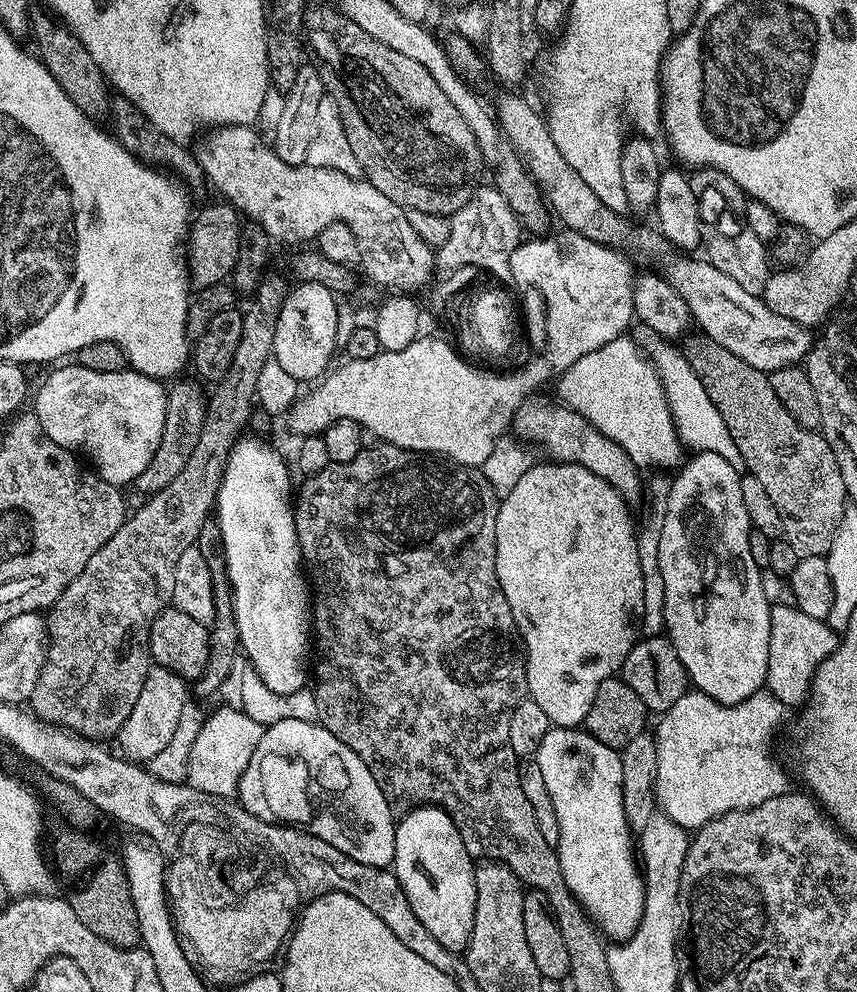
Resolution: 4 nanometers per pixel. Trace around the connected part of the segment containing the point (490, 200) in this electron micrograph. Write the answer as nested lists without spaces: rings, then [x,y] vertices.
[[[481,185],[462,210],[450,217],[450,238],[435,253],[434,260],[441,269],[465,264],[469,270],[480,268],[492,274],[507,273],[510,254],[522,242],[523,227],[511,210],[506,198],[493,186]]]

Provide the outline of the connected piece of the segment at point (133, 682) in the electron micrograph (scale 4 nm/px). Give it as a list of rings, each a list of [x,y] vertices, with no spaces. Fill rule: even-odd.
[[[278,280],[270,281],[268,288],[256,288],[254,303],[243,311],[242,337],[234,354],[233,365],[226,372],[226,377],[215,385],[212,401],[207,401],[202,438],[198,438],[198,446],[194,446],[186,466],[182,466],[178,478],[174,478],[170,486],[151,493],[145,499],[148,501],[133,516],[131,513],[125,519],[118,534],[114,534],[114,538],[110,538],[110,542],[106,542],[106,546],[102,546],[102,550],[98,550],[98,554],[86,562],[82,574],[78,574],[78,578],[74,578],[74,582],[70,582],[70,586],[66,586],[52,607],[47,609],[44,665],[38,674],[30,701],[30,711],[38,719],[47,724],[60,725],[87,740],[104,742],[107,736],[115,737],[119,733],[122,722],[126,722],[130,710],[134,710],[134,702],[138,702],[138,694],[142,694],[150,667],[150,626],[162,609],[171,605],[174,566],[178,566],[182,550],[197,543],[199,531],[210,520],[224,476],[224,463],[228,461],[228,452],[243,433],[240,431],[249,425],[253,417],[258,379],[266,362],[273,357],[277,318],[287,293]]]

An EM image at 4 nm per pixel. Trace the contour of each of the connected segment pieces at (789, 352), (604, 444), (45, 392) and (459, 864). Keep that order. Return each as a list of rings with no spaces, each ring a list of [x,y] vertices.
[[[691,255],[681,256],[684,257],[681,258],[680,264],[672,264],[665,272],[662,272],[663,279],[667,280],[668,285],[686,302],[695,327],[703,335],[718,342],[718,346],[726,346],[726,350],[730,350],[730,354],[738,354],[738,358],[742,358],[742,362],[750,362],[750,366],[766,373],[785,368],[787,364],[799,365],[812,351],[814,336],[808,333],[811,331],[805,325],[773,312],[757,293],[742,290],[742,286],[738,286],[738,282],[734,282],[734,278],[730,278],[730,274],[722,274],[722,270],[718,270],[714,265],[708,263],[707,259],[691,260],[688,257]]]
[[[531,396],[524,400],[513,420],[513,433],[525,443],[544,448],[547,456],[555,463],[576,464],[586,467],[591,473],[609,482],[624,500],[630,504],[641,501],[644,494],[644,480],[640,478],[639,467],[632,462],[622,447],[602,435],[587,419],[565,405]]]
[[[68,362],[65,368],[53,367],[42,380],[41,388],[34,392],[34,411],[42,430],[69,452],[80,453],[91,464],[97,476],[117,486],[131,485],[150,466],[158,442],[162,442],[162,422],[166,422],[168,394],[165,385],[141,372],[125,370],[114,374],[98,374],[98,370],[86,370],[80,364]]]
[[[421,806],[403,813],[396,825],[396,858],[394,871],[402,890],[409,899],[410,909],[418,916],[418,922],[430,930],[434,938],[454,953],[463,953],[474,930],[474,906],[476,905],[476,869],[474,857],[462,842],[462,834],[456,829],[452,817],[442,808]]]

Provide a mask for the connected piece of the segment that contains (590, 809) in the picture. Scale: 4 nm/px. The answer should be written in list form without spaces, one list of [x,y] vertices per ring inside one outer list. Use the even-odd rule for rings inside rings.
[[[555,726],[549,727],[546,738],[542,738],[542,746],[536,751],[534,757],[542,770],[542,779],[546,782],[546,790],[550,790],[550,802],[554,802],[554,810],[558,814],[560,837],[555,845],[555,850],[556,855],[560,857],[562,878],[566,878],[566,886],[570,886],[570,890],[578,898],[580,905],[592,917],[597,929],[612,942],[623,942],[633,936],[638,930],[640,919],[644,913],[644,878],[642,869],[638,863],[638,852],[634,847],[634,833],[628,827],[627,818],[625,818],[623,812],[622,762],[620,761],[620,757],[621,753],[617,749],[598,742],[598,738],[594,738],[589,732],[585,732],[580,728],[557,728]]]

